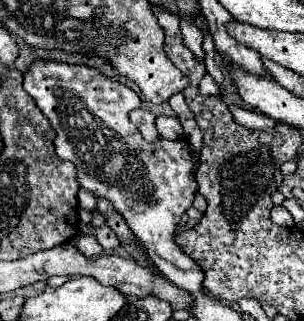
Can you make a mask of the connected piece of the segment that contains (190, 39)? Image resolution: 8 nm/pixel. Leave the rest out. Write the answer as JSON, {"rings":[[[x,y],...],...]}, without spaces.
{"rings":[[[189,17],[181,19],[179,27],[181,27],[183,43],[185,43],[191,51],[195,51],[195,55],[203,61],[203,59],[205,59],[205,51],[201,49],[201,43],[203,43],[203,33],[201,33],[201,29],[199,29],[199,27],[189,19]]]}

